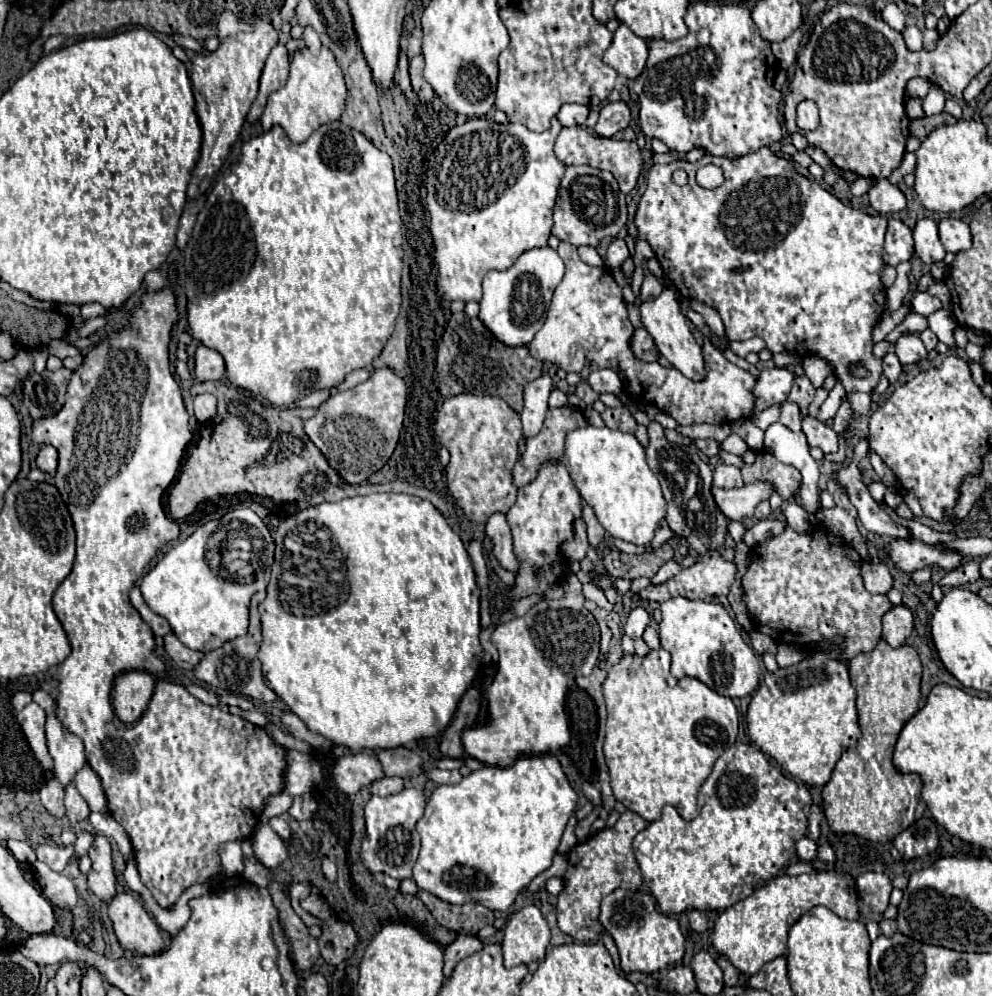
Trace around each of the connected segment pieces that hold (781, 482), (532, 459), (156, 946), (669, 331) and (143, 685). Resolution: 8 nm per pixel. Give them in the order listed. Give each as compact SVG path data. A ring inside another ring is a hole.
M757 452L755 464L743 466L741 472L745 484L757 480L771 482L783 500L791 500L801 484L801 472L793 466L779 462L771 452Z
M571 406L561 408L549 408L543 428L537 436L527 440L527 450L521 454L513 468L513 482L521 488L535 480L541 464L555 462L563 458L563 444L567 432L575 428L583 428L587 424L581 410Z
M129 892L117 894L109 902L107 914L113 922L113 930L121 948L133 954L159 954L165 950L155 920Z
M665 286L665 290L657 298L641 302L639 310L641 310L641 320L643 320L645 330L653 336L659 352L671 362L671 366L675 366L681 374L685 374L691 380L701 380L703 378L701 346L695 342L695 338L691 334L691 328L687 324L687 318L679 310L675 290L671 286Z
M125 672L115 680L113 708L121 722L133 724L145 712L155 680L147 672Z

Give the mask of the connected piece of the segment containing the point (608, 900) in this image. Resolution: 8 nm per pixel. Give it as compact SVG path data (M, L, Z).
M631 890L611 892L601 902L599 922L613 936L613 940L619 948L621 966L625 972L653 974L653 972L665 970L667 966L671 966L675 962L681 962L681 958L685 954L685 938L679 930L677 920L661 914L655 908L655 900L649 894L631 892Z

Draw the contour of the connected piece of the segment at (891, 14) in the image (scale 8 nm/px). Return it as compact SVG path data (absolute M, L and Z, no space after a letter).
M887 4L887 6L883 8L883 12L881 12L881 18L883 18L893 30L903 32L903 28L905 28L905 14L903 14L895 4Z

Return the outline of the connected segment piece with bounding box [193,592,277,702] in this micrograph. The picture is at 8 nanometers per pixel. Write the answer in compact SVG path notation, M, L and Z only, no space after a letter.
M259 592L253 596L251 600L251 624L249 624L249 634L243 638L235 638L231 642L225 642L219 650L211 650L205 654L205 658L201 660L201 664L193 670L195 678L199 678L201 682L207 682L213 688L221 688L221 690L229 690L233 694L241 694L259 702L273 702L277 698L277 694L265 684L263 674L261 674L261 662L257 660L257 652L261 648L261 620L259 620L259 612L257 606L265 599L266 593Z

